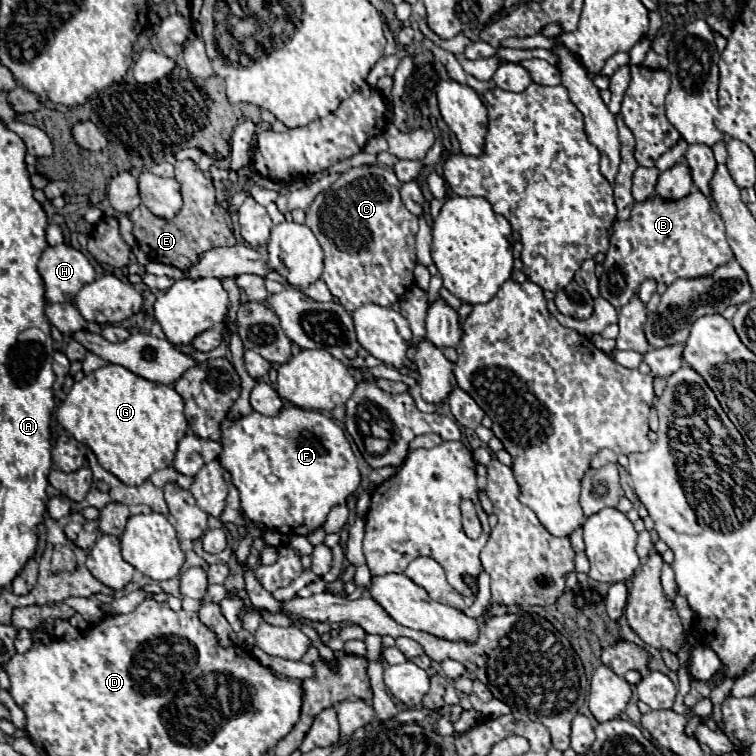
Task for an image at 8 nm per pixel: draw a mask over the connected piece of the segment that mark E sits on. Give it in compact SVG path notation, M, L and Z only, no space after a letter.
M192 160L176 162L174 178L180 184L184 204L172 220L166 220L166 218L150 220L150 212L140 212L138 208L130 214L130 220L134 224L134 238L138 246L148 254L150 260L166 262L180 270L186 270L188 266L192 266L192 262L196 262L198 254L202 254L204 250L210 250L216 246L234 246L236 238L232 230L228 228L228 224L224 222L224 216L220 214L212 180L206 178Z

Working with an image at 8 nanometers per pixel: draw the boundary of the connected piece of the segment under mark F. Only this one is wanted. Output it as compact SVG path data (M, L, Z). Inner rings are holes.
M286 406L278 416L262 416L252 412L238 422L224 420L220 444L222 454L218 460L230 472L232 482L240 492L240 502L246 516L266 524L268 530L276 530L286 536L308 536L316 528L324 526L328 512L338 504L346 504L348 496L352 496L360 486L356 456L342 428L316 410Z

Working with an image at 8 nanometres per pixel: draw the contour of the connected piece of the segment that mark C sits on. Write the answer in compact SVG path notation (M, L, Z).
M386 164L350 168L342 172L340 178L326 192L320 192L306 210L304 224L314 232L324 250L322 280L326 282L332 296L338 298L348 312L354 312L364 304L392 306L414 284L412 276L416 266L414 236L418 232L418 218L412 212L408 212L408 208L402 204L400 186L402 182L396 178L394 170Z

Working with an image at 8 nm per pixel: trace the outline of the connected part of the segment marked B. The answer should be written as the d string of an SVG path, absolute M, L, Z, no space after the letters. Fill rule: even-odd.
M696 188L680 200L664 200L660 196L652 196L644 202L634 202L630 218L614 222L612 236L616 236L616 246L610 246L610 260L606 260L610 274L604 272L600 276L600 294L614 308L628 304L630 298L640 290L640 284L648 278L664 284L672 284L676 278L698 278L704 274L712 274L716 266L722 266L734 256L724 234L724 224L720 222L712 200Z

